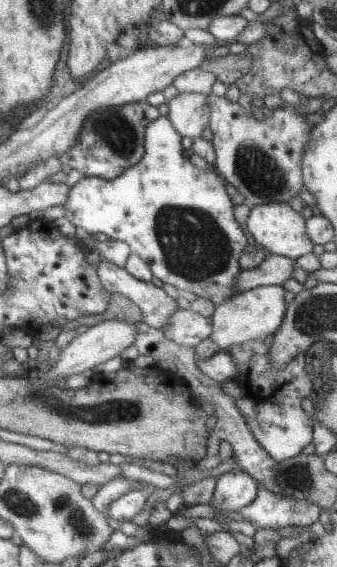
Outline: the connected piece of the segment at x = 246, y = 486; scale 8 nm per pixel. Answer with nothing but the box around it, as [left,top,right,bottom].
[209,469,258,512]

